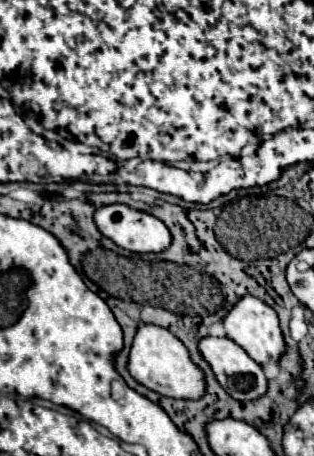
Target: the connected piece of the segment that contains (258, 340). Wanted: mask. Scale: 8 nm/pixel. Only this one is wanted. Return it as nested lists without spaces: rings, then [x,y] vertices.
[[[244,296],[224,318],[224,328],[228,338],[232,338],[238,346],[242,346],[246,350],[246,354],[256,360],[258,364],[266,364],[266,362],[274,362],[278,364],[280,358],[286,354],[286,342],[280,330],[280,322],[278,322],[278,314],[264,304],[262,300],[254,298],[254,296]]]

